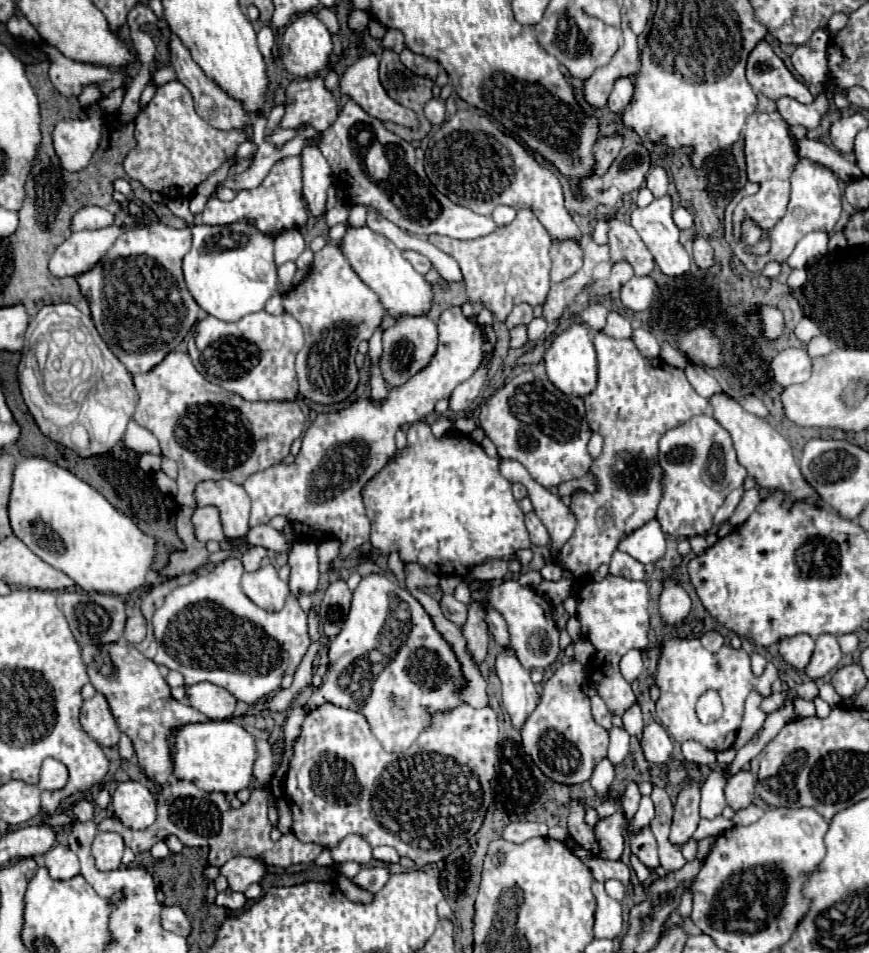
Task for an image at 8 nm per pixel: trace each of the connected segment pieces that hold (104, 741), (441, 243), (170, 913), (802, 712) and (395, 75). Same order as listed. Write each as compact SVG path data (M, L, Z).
M101 693L83 701L81 725L101 747L113 747L119 743L121 731L117 727L117 721L109 709L105 695Z
M529 209L517 211L517 217L511 225L505 225L491 235L471 241L429 235L429 243L457 259L467 283L467 297L471 301L481 301L499 321L505 321L507 313L511 313L517 303L529 303L535 307L537 303L545 301L549 291L551 237Z
M165 907L163 909L163 927L167 931L179 933L183 937L187 937L189 931L191 931L191 923L189 923L187 915L179 907Z
M793 697L795 703L795 717L809 717L815 715L815 705L813 701L805 701L798 697Z
M385 49L381 53L381 83L391 99L397 103L415 109L415 113L421 115L423 105L433 99L433 87L435 81L429 77L421 77L411 73L403 63L399 61L399 55L395 51Z

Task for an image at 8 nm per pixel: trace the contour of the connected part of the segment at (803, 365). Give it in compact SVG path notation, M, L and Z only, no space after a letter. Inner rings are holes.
M785 349L771 361L771 373L781 387L803 383L811 375L811 357L805 349Z

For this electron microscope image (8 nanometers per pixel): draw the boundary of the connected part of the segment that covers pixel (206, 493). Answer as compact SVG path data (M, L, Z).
M229 479L201 481L195 487L197 507L213 505L219 509L223 533L227 539L243 539L249 531L251 499L245 489Z

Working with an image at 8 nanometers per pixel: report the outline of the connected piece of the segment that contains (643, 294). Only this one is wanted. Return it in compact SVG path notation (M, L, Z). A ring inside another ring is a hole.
M633 277L621 287L621 301L631 311L645 311L651 307L657 293L657 283L651 277Z

